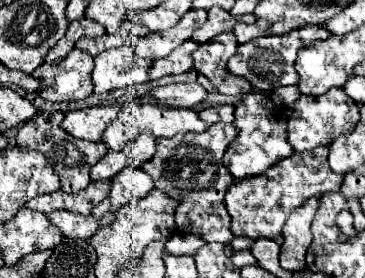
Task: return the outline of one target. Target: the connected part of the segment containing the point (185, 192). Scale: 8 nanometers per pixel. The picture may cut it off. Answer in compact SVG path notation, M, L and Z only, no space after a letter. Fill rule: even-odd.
M216 123L208 131L196 135L186 133L174 137L162 137L156 141L156 155L144 163L144 171L152 175L156 187L178 201L176 229L180 233L196 233L206 241L232 241L228 211L224 207L224 193L232 185L232 175L222 163L224 151L236 137L234 123Z

